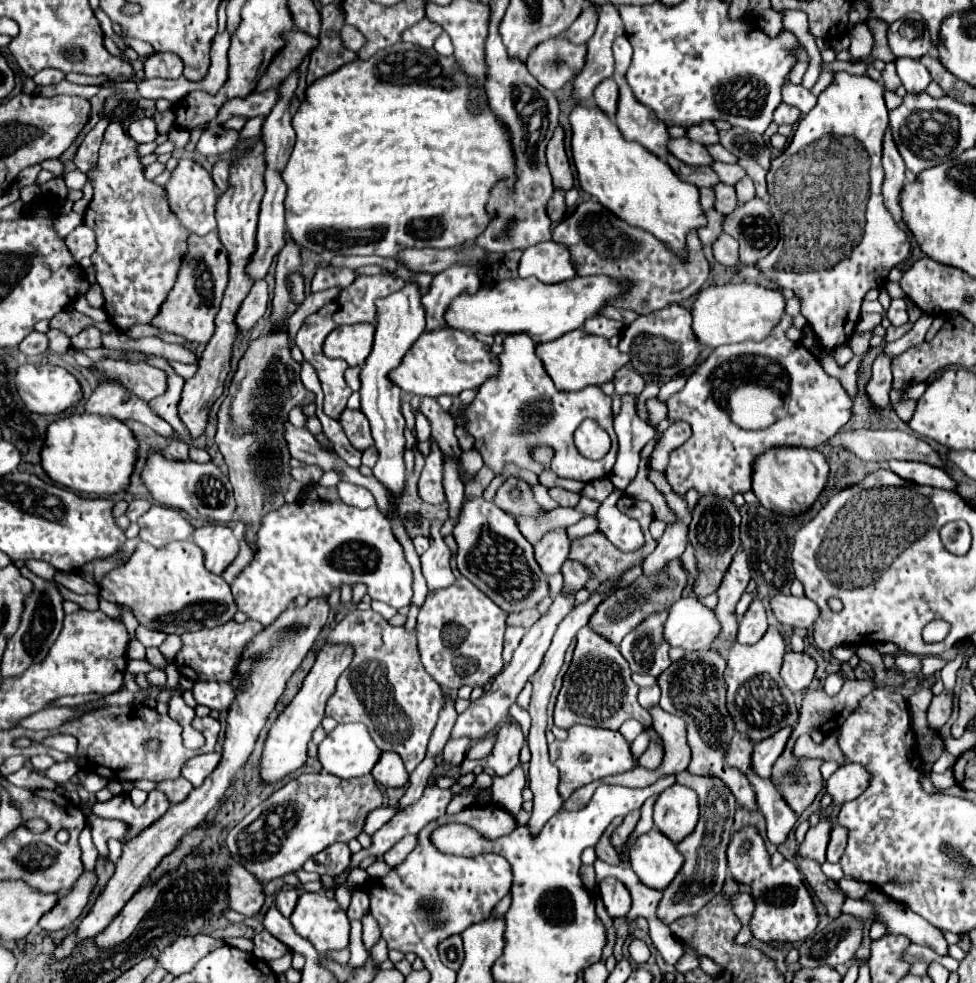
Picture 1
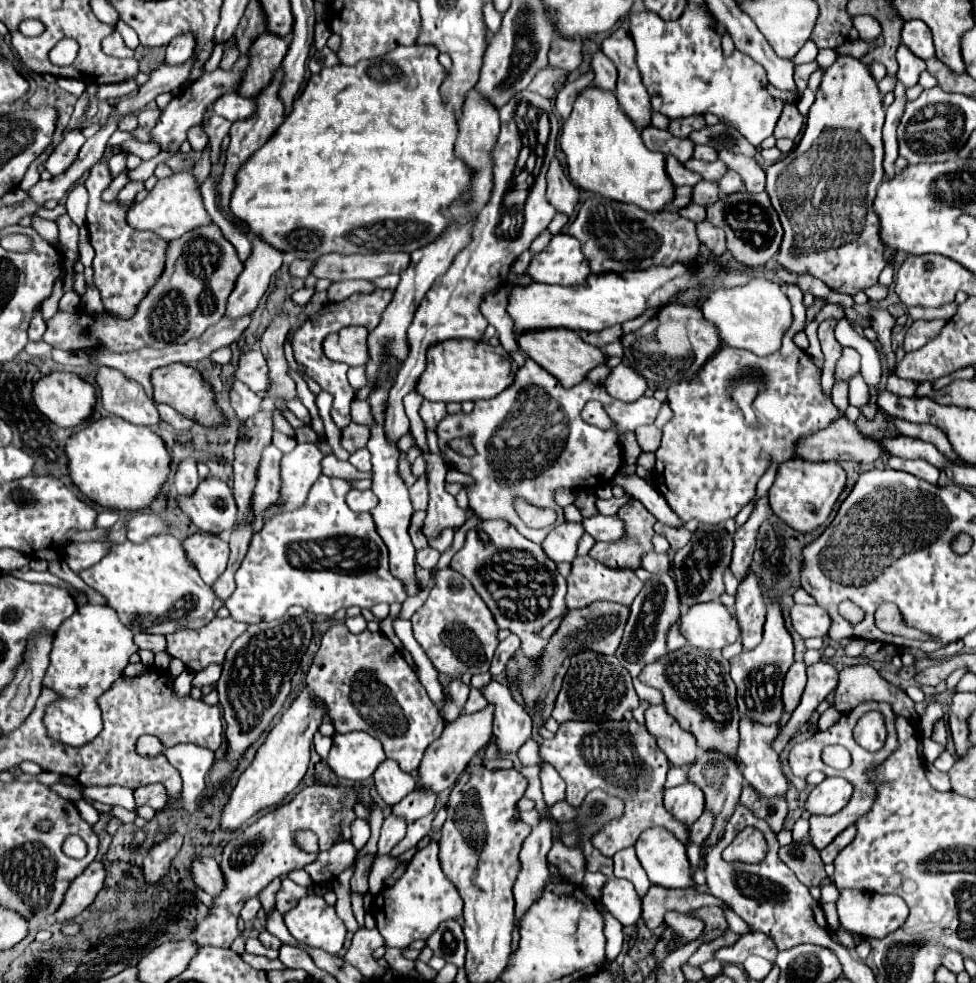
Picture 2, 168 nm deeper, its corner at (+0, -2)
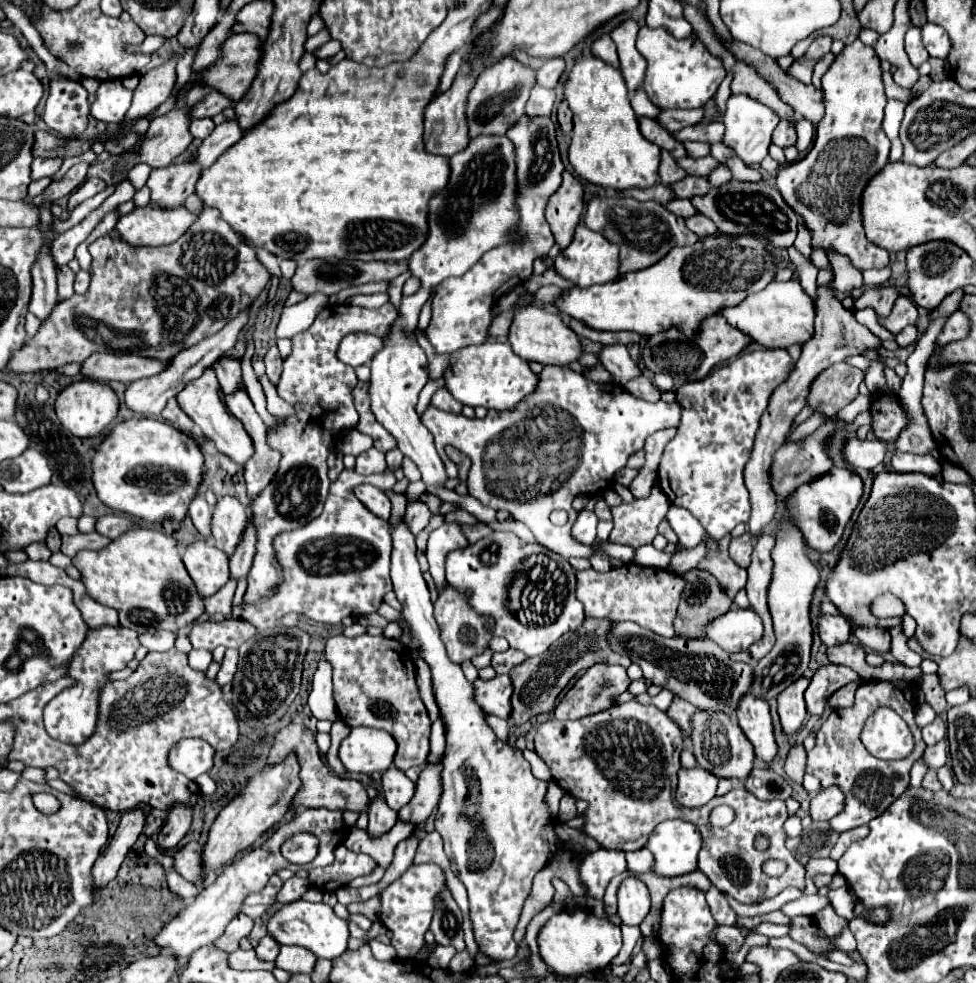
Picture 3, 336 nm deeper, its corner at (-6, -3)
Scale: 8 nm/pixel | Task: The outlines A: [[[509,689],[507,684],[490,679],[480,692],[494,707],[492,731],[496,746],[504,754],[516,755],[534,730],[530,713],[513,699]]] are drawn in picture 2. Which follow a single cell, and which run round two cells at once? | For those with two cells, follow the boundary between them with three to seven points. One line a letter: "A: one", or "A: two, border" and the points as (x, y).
A: one

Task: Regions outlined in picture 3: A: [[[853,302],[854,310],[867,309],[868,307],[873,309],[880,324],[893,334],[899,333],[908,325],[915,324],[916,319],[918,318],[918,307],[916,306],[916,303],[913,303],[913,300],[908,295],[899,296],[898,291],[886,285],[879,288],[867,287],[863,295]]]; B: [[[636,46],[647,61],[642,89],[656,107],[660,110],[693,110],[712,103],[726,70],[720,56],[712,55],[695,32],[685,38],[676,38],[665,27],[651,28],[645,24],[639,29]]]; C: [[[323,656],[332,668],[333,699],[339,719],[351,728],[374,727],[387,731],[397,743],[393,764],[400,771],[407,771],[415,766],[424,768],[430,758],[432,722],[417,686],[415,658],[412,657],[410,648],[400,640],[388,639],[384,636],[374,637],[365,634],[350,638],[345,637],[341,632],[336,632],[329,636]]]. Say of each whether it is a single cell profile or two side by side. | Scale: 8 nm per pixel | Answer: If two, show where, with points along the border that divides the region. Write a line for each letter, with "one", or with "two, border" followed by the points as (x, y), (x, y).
A: two, border (899, 296), (894, 301), (890, 312), (885, 317), (878, 318)
B: one
C: one

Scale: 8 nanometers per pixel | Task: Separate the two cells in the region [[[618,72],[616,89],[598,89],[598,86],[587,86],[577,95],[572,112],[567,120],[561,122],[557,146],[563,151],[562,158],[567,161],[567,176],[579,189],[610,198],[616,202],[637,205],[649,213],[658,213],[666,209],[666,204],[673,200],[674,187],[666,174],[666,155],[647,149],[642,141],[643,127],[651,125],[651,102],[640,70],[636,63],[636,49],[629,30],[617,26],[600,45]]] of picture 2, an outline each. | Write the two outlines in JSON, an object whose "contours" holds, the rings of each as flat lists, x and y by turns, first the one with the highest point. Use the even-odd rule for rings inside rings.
{"contours":[[[617,26,611,32,609,32,608,37,602,41,600,45,603,53,608,56,618,72,618,80,616,83,616,89,614,89,615,96,619,105,625,111,628,118,640,131,643,131,643,127,651,125,651,102,649,99,649,94,646,91,645,85,642,82,642,77,640,70,636,63,636,49,634,46,633,37,629,30,621,26]],[[593,83,582,90,573,103,569,118,561,122,557,146,563,151,562,158,567,161,568,178,579,189,616,202,637,205,649,213,666,209,666,204,673,200,674,187,666,174,666,155,647,149,642,141,642,131,625,114,614,91,598,89]]]}

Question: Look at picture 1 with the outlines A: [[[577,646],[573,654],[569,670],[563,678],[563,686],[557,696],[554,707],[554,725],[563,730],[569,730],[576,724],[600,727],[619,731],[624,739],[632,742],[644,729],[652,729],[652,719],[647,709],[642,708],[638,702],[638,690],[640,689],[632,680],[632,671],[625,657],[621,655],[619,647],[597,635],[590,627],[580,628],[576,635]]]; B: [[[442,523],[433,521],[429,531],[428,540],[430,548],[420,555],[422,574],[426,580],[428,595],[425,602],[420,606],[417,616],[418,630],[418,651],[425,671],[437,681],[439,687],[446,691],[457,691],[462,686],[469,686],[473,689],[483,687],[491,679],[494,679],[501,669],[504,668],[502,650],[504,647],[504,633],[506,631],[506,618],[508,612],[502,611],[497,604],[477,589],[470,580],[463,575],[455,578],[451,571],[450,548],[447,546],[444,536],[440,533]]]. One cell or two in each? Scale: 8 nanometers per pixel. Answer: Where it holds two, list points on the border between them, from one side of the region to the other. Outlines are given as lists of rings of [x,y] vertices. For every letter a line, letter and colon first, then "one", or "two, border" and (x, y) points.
A: two, border (644, 728), (636, 719), (629, 717), (616, 729)
B: two, border (456, 578), (448, 587), (438, 589), (428, 595)

